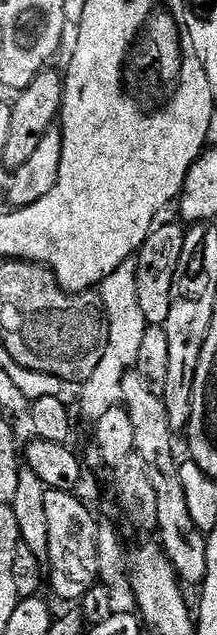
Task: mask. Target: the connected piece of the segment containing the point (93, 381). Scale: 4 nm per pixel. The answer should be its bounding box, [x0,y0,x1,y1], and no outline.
[82,259,149,422]

